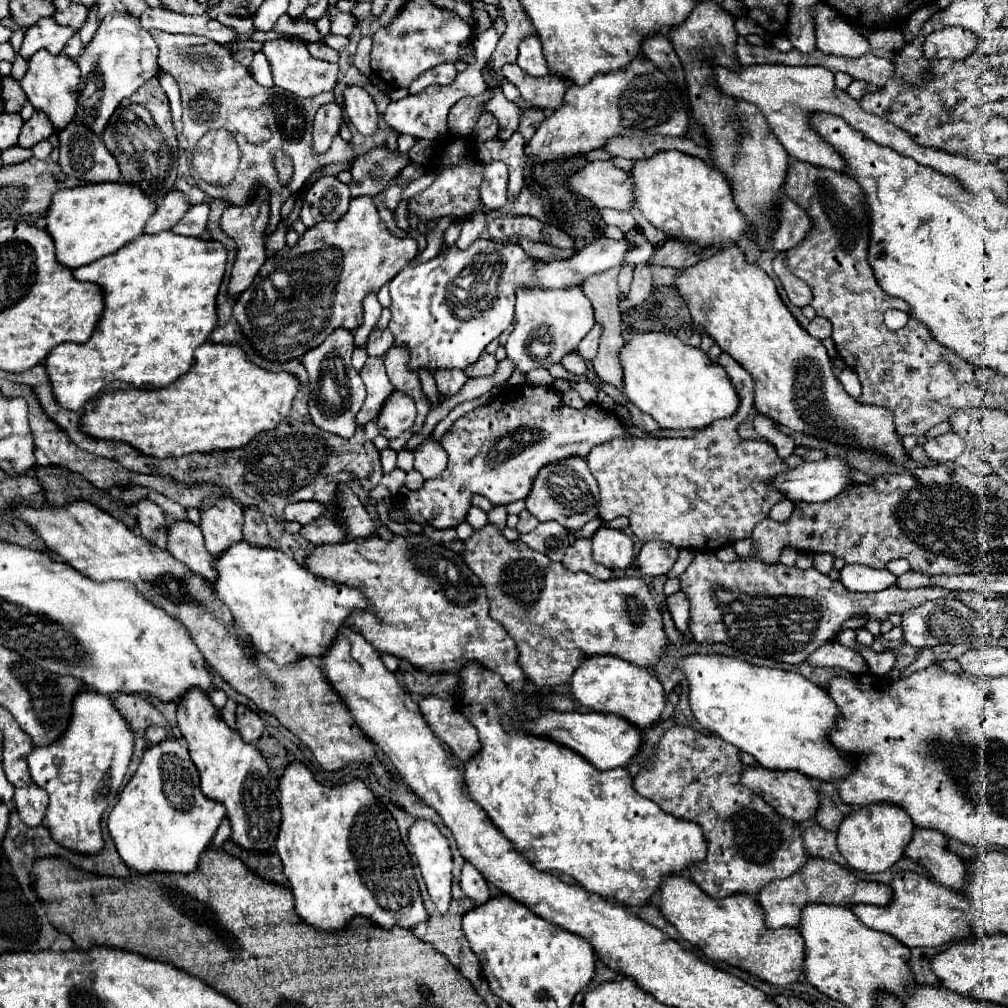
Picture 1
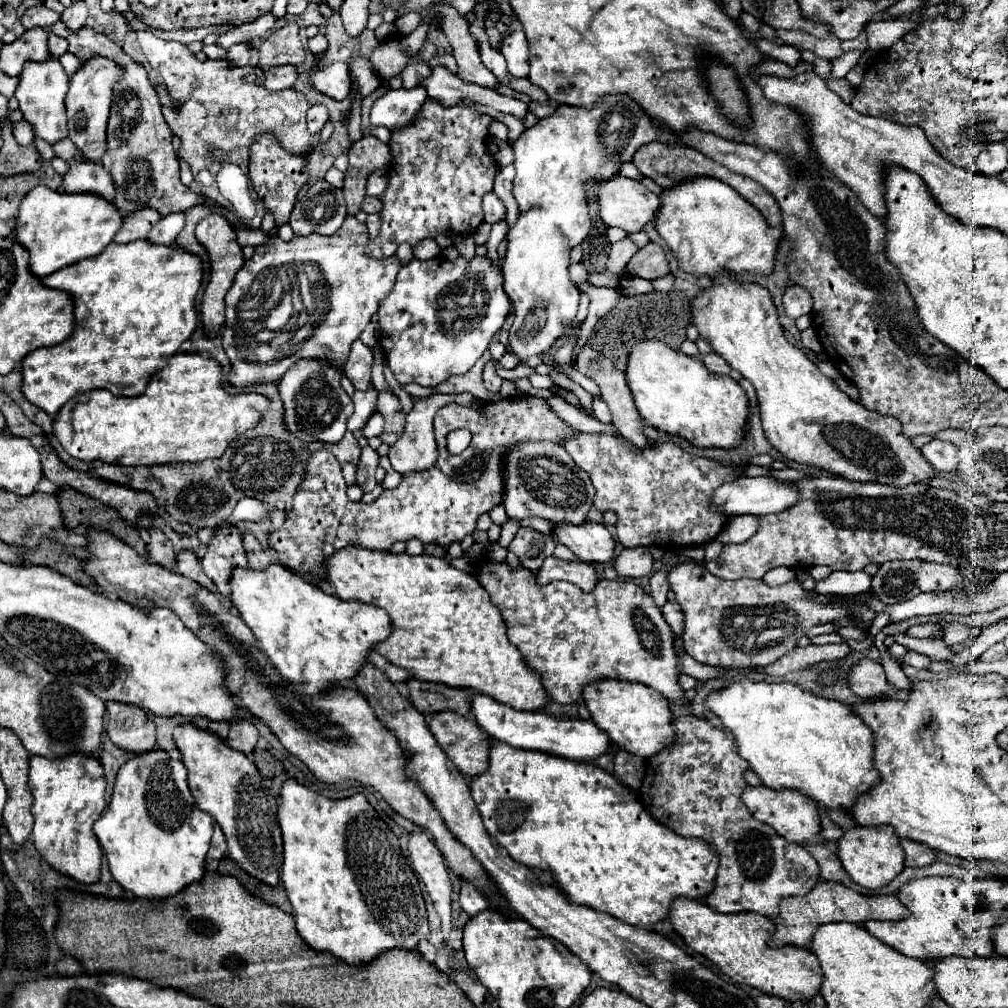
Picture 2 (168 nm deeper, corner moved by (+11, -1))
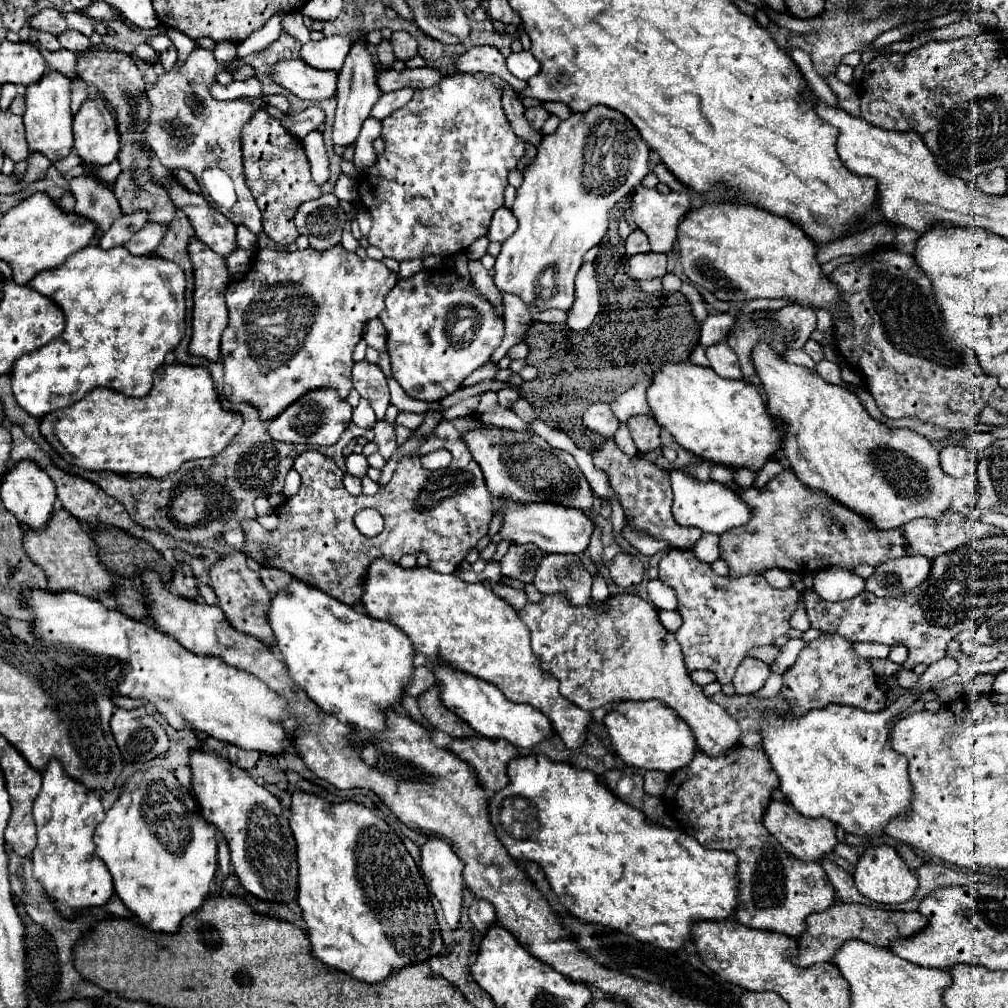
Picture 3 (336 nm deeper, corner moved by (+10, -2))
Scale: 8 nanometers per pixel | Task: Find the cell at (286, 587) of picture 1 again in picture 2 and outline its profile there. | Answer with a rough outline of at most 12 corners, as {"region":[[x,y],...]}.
{"region":[[281,564],[233,568],[231,608],[305,694],[351,680],[381,608]]}

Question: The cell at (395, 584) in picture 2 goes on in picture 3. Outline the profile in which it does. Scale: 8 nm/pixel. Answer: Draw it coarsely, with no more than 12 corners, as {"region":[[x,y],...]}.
{"region":[[376,559],[362,605],[430,661],[544,713],[568,749],[592,713],[558,693],[488,585]]}

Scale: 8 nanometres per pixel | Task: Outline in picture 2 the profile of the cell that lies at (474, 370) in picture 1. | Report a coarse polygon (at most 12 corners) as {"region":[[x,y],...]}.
{"region":[[491,358],[483,368],[483,386],[499,392],[501,376],[495,372],[497,362]]}

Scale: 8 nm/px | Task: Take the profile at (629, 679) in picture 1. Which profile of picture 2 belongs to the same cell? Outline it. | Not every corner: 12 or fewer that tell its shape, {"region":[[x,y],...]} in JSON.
{"region":[[601,678],[581,696],[613,744],[649,758],[675,740],[667,698]]}

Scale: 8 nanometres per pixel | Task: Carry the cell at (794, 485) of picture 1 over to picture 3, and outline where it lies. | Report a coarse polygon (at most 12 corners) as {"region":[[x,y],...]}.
{"region":[[670,471],[672,515],[682,527],[720,535],[748,521],[722,483]]}

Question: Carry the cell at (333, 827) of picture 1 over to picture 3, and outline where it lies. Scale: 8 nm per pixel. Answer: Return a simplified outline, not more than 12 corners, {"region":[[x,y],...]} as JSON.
{"region":[[294,793],[314,957],[372,985],[444,943],[402,839]]}

